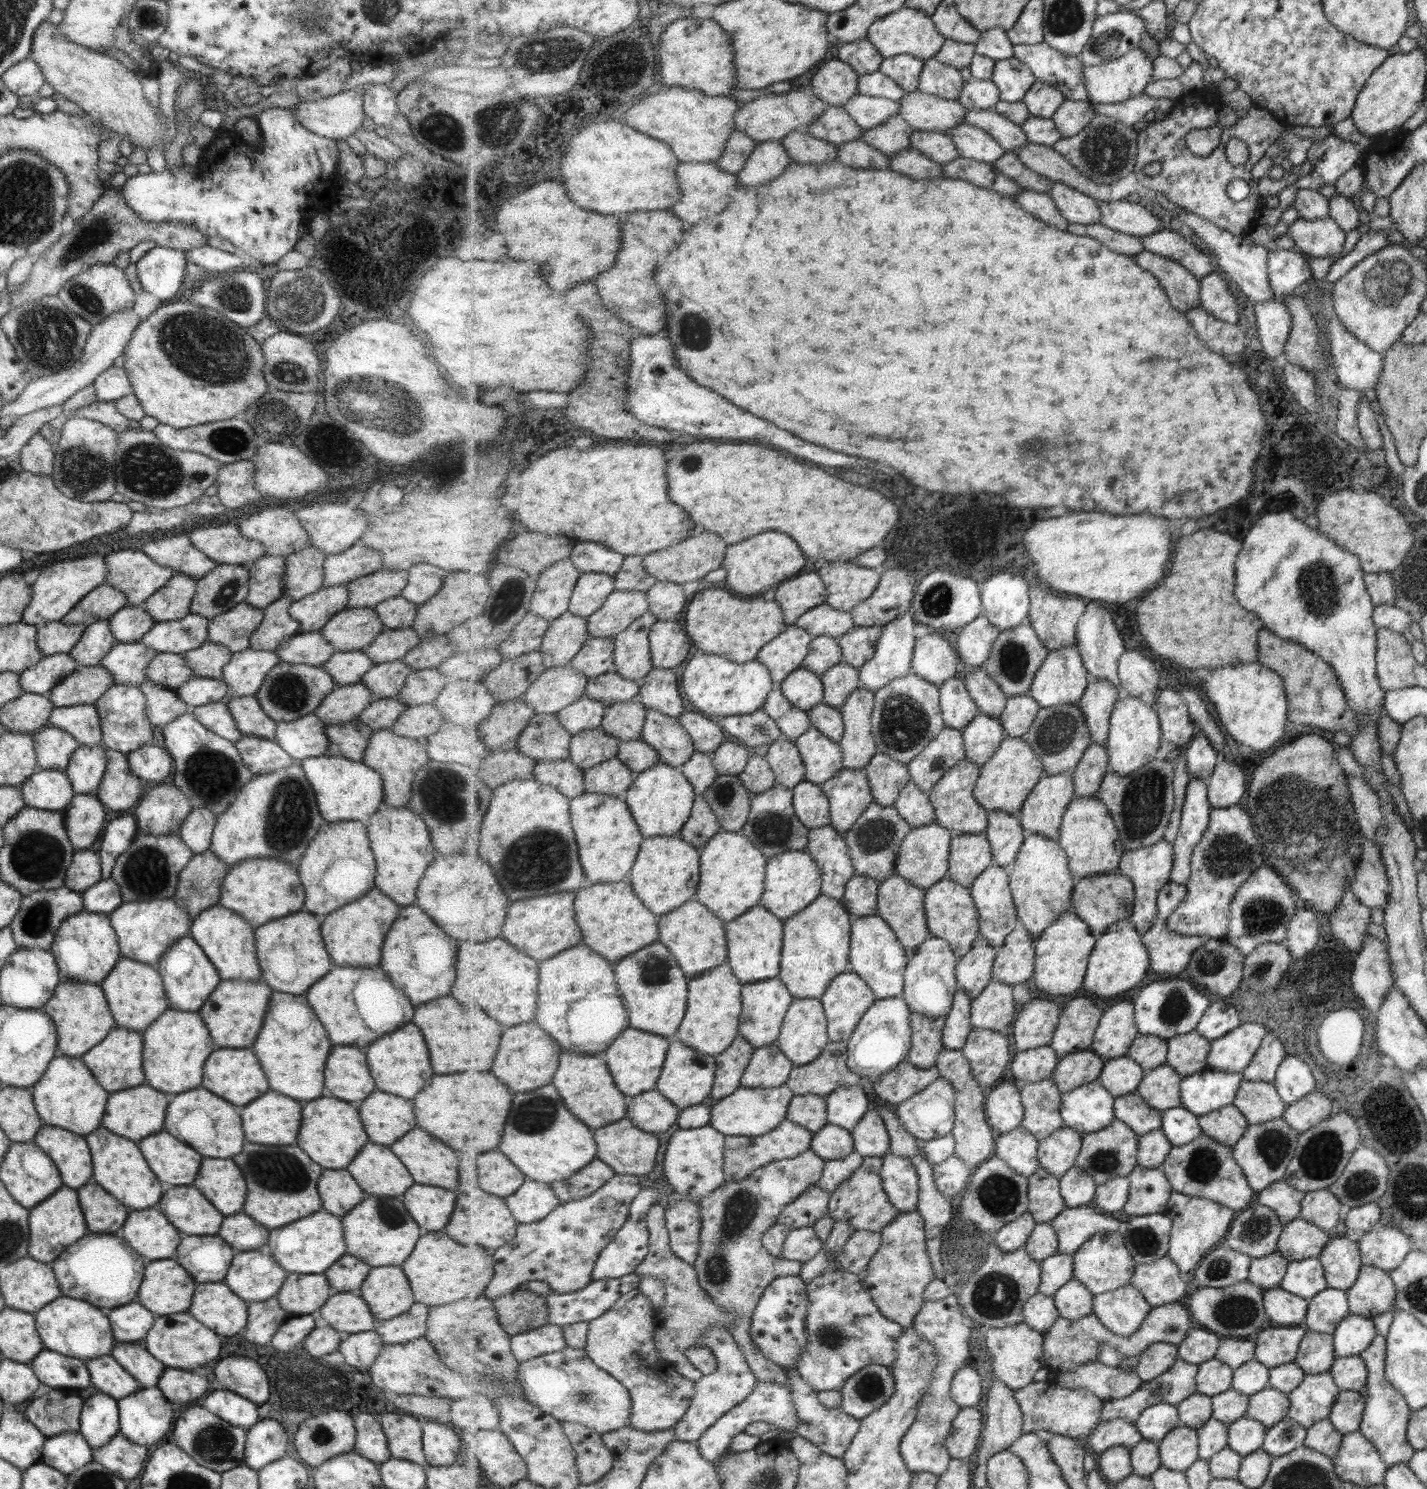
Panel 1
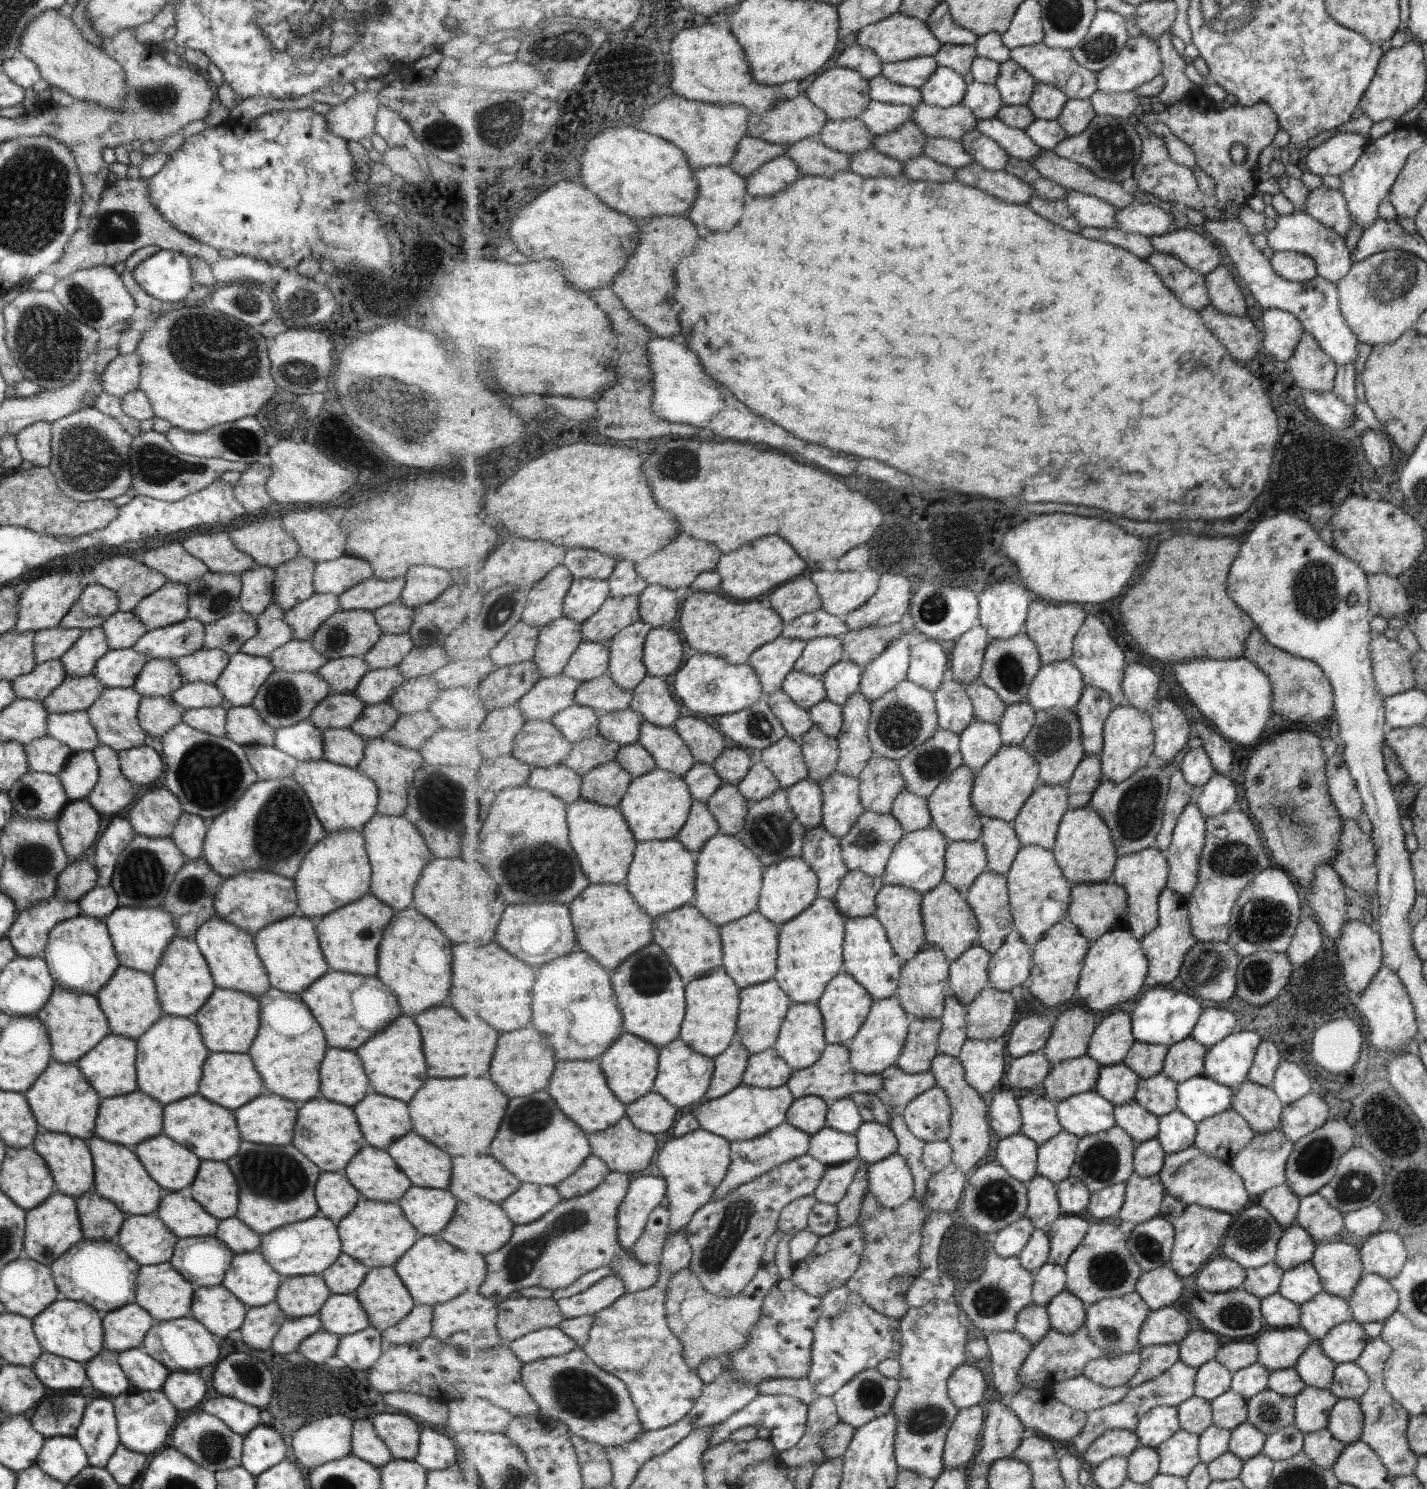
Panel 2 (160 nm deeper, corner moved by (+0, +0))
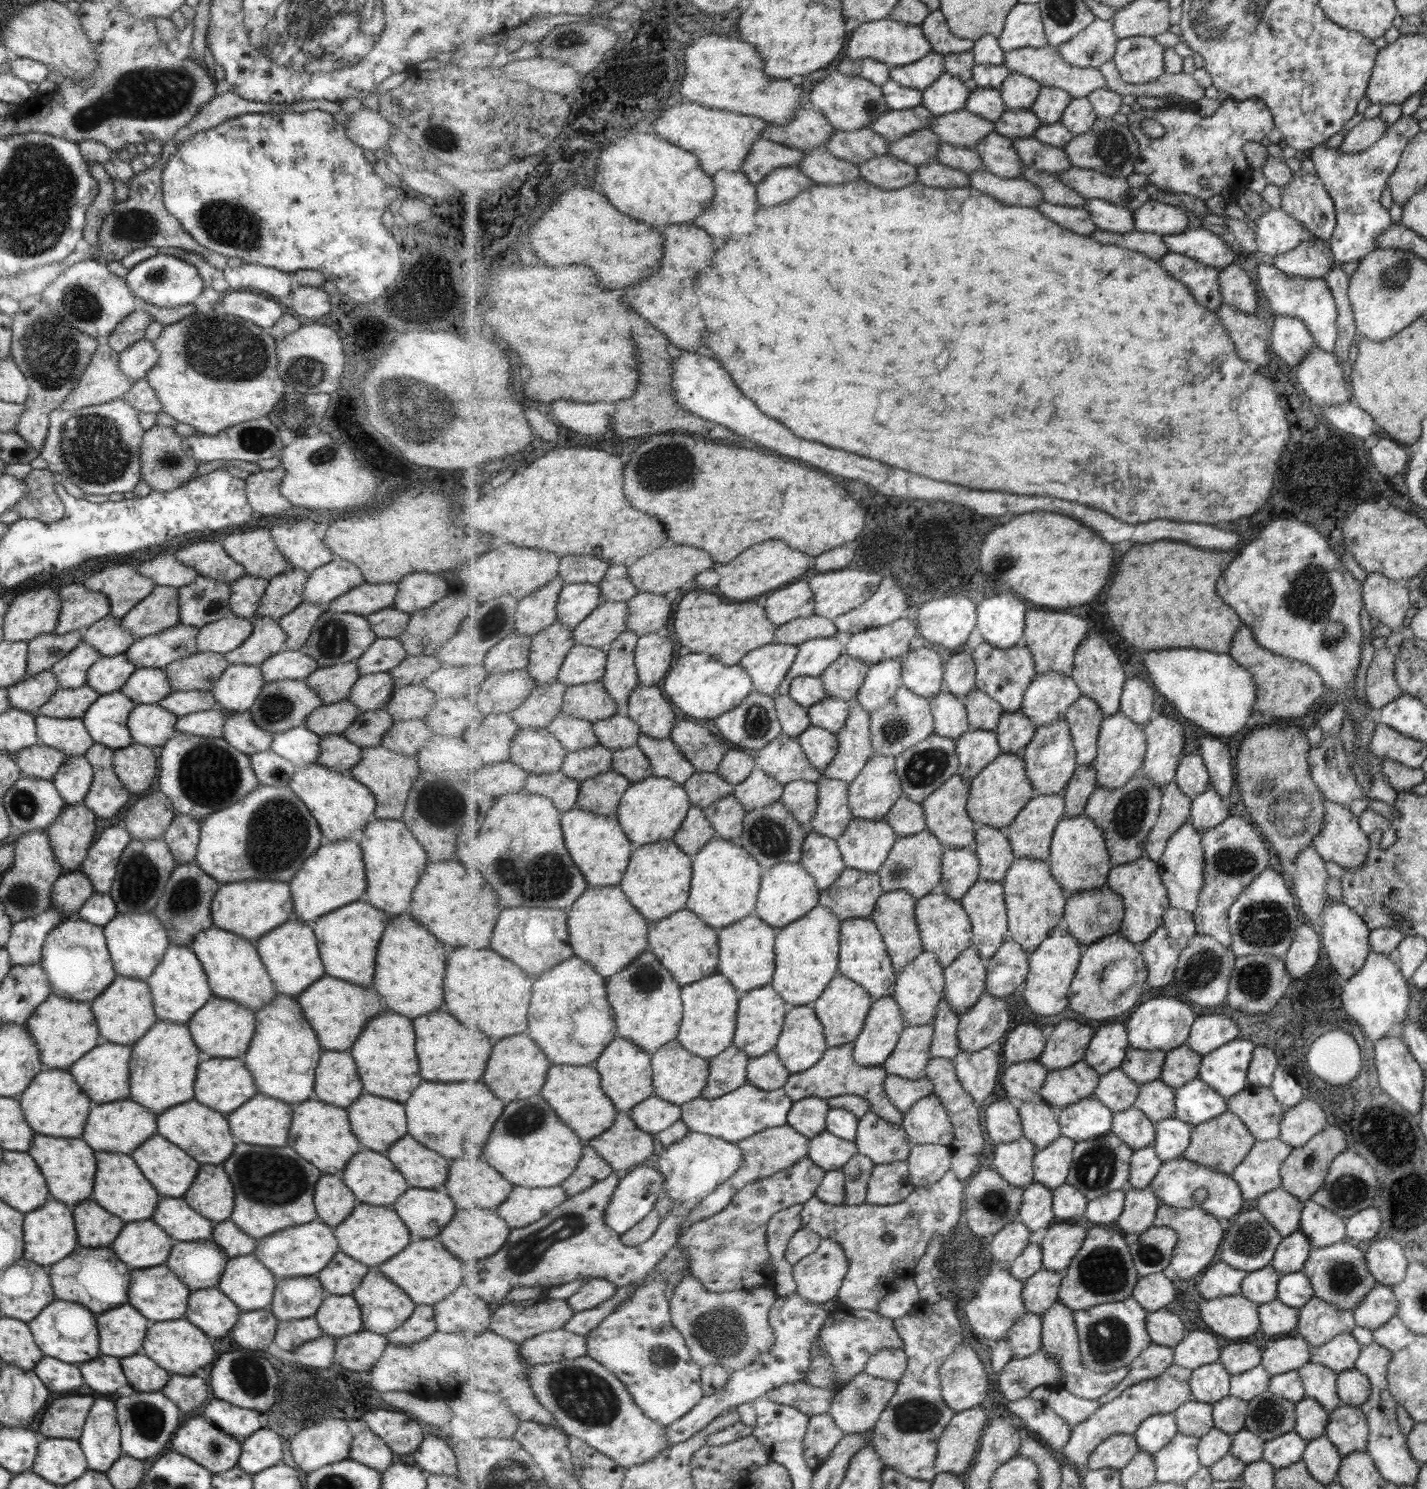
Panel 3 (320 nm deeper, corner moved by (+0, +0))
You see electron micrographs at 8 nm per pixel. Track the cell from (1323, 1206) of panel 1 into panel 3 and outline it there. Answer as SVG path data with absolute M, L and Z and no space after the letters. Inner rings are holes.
M1310 1198L1303 1201L1299 1231L1309 1238L1313 1248L1330 1246L1346 1240L1343 1218L1337 1217Z

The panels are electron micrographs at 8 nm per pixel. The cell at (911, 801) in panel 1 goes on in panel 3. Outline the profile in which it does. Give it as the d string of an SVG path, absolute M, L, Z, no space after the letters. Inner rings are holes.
M905 794L897 800L885 820L896 830L899 838L911 836L928 829L923 804L914 802Z

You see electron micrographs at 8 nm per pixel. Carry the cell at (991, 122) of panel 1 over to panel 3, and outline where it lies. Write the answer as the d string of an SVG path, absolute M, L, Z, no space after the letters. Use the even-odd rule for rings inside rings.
M1035 136L1013 140L1026 166L1055 175L1069 170L1073 165L1062 147L1045 144Z

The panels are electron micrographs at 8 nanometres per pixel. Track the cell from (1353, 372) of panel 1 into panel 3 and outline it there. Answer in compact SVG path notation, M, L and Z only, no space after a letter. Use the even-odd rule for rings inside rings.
M1256 262L1256 286L1266 300L1266 313L1300 319L1308 328L1315 345L1325 352L1332 352L1337 338L1337 311L1333 296L1322 279L1307 279L1285 275L1276 267Z

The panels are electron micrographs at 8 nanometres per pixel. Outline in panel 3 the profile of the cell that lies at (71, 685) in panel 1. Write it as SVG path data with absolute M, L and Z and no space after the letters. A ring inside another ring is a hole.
M87 685L69 690L57 689L43 706L37 709L37 715L49 718L81 718L89 705L99 696Z

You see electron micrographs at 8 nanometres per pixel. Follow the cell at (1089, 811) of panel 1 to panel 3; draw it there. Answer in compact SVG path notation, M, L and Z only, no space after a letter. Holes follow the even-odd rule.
M1085 814L1079 817L1063 817L1056 827L1051 849L1049 863L1052 873L1068 894L1096 890L1108 885L1113 868L1112 855L1109 853L1104 831L1092 818Z

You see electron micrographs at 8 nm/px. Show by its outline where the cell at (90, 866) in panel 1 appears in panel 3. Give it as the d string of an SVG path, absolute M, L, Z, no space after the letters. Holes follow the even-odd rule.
M79 870L71 873L60 875L51 887L51 904L50 908L58 914L61 921L75 917L75 914L83 906L83 903L94 893L90 880Z

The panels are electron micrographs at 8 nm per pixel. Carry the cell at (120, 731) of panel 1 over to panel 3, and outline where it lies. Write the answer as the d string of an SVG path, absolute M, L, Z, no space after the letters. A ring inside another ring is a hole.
M119 691L99 695L80 718L85 730L93 743L105 746L111 750L126 748L133 745L131 735L126 725L129 711L135 706L124 694Z

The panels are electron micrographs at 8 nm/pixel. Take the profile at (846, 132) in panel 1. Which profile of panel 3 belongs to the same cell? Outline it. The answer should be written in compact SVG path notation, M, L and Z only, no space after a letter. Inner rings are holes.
M871 127L861 130L835 129L826 147L837 158L859 165L877 156L888 154L889 140Z

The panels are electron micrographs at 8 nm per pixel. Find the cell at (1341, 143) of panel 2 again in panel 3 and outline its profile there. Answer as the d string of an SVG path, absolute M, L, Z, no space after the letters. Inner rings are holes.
M1378 117L1362 119L1344 135L1337 150L1342 155L1355 154L1369 148L1385 132L1386 125Z

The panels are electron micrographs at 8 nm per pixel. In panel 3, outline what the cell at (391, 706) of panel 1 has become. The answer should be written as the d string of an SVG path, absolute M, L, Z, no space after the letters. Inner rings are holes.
M385 708L359 713L342 736L359 748L377 747L392 723Z

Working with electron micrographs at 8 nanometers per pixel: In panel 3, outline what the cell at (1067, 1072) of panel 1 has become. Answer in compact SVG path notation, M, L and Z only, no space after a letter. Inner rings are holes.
M1084 1059L1073 1066L1050 1071L1039 1092L1040 1099L1063 1109L1094 1096L1100 1080L1101 1074Z

